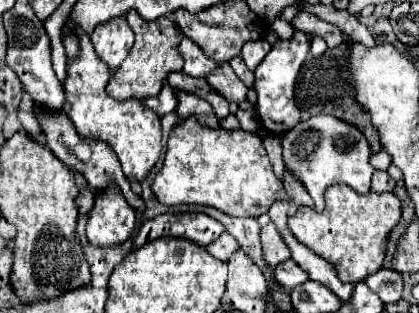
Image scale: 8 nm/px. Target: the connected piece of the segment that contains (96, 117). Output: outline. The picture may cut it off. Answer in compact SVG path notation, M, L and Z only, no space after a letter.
M78 35L78 39L80 39L80 55L68 65L68 77L64 81L66 99L70 103L68 117L72 119L82 139L94 139L94 141L108 143L114 149L124 175L130 181L142 183L146 175L150 173L150 169L156 165L160 151L162 151L160 119L152 109L148 109L138 99L128 99L128 101L112 99L106 93L110 69L94 53L88 35Z

